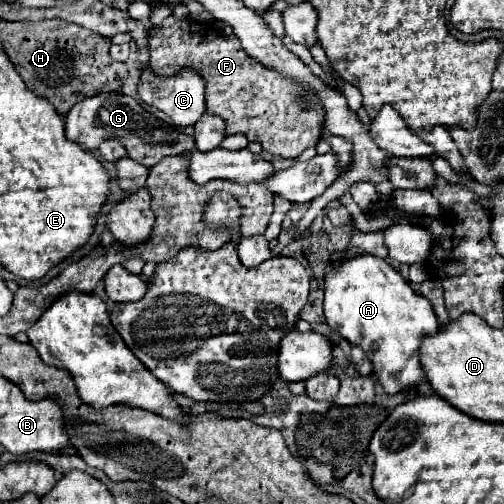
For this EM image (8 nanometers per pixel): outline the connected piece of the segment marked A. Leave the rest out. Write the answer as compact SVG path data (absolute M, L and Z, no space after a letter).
M360 255L330 263L326 269L326 323L350 345L368 351L372 373L388 395L416 389L424 379L420 365L420 345L426 335L436 335L440 325L430 301L412 291L402 275L384 259Z

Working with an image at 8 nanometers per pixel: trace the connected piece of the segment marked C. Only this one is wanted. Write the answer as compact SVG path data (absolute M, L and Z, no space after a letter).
M144 69L140 85L138 85L138 93L140 93L140 99L146 105L152 105L152 107L164 111L172 119L172 123L176 127L190 127L190 125L194 125L206 111L206 99L204 99L206 85L204 85L204 79L196 71L190 71L190 69L182 71L180 75L166 77L166 79L160 79L150 69Z

